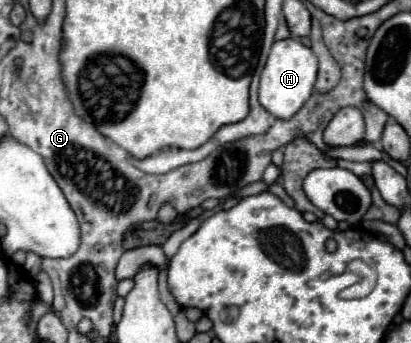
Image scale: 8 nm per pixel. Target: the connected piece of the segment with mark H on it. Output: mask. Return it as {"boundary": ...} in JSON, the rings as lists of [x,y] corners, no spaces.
{"boundary":[[[297,38],[279,40],[273,44],[267,64],[261,72],[259,102],[263,104],[263,108],[267,108],[267,112],[271,112],[271,116],[279,120],[289,120],[313,94],[315,78],[317,78],[317,56],[311,52],[311,48],[303,46]]]}

